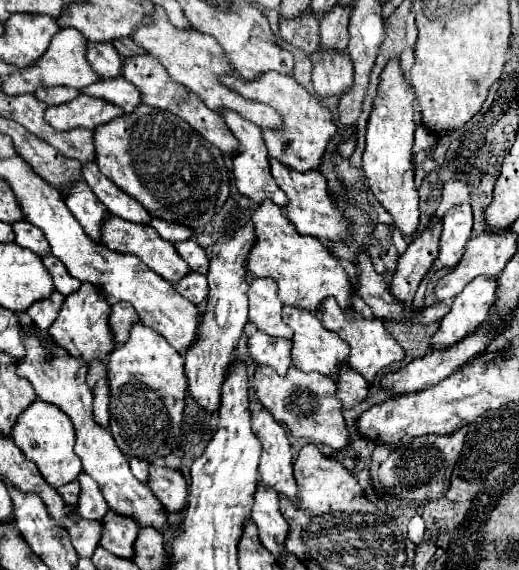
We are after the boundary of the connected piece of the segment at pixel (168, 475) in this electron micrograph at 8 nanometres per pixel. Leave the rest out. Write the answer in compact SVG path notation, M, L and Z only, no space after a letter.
M152 463L148 469L148 487L168 511L180 511L186 507L188 485L178 469Z

